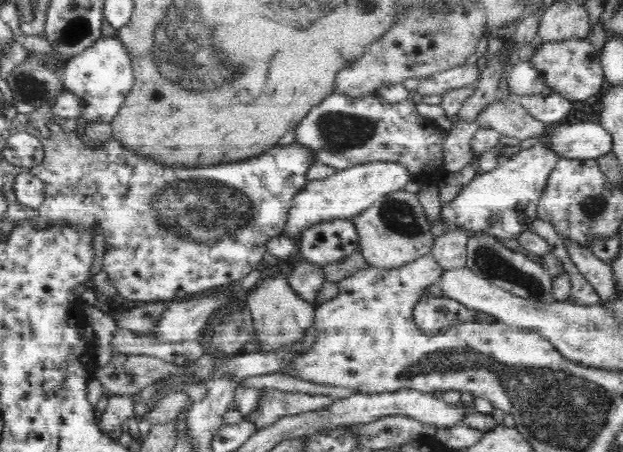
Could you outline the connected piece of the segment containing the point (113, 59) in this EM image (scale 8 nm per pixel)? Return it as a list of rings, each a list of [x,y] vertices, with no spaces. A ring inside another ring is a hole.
[[[117,34],[106,37],[100,35],[100,39],[92,47],[66,61],[62,71],[65,89],[73,93],[80,102],[80,115],[77,119],[81,125],[90,121],[111,123],[121,111],[135,82],[130,56]]]

